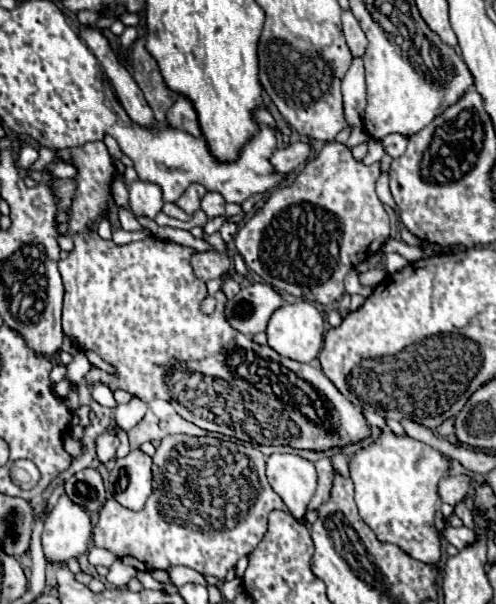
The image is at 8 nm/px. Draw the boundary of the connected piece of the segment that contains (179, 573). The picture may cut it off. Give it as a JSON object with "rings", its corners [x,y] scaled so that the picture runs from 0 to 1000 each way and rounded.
{"rings":[[[353,939],[353,942],[341,945],[341,952],[345,952],[345,962],[349,962],[357,972],[365,972],[365,969],[373,969],[373,965],[401,965],[401,969],[413,969],[413,972],[417,972],[413,955],[409,955],[401,945],[381,942],[381,939]]]}

